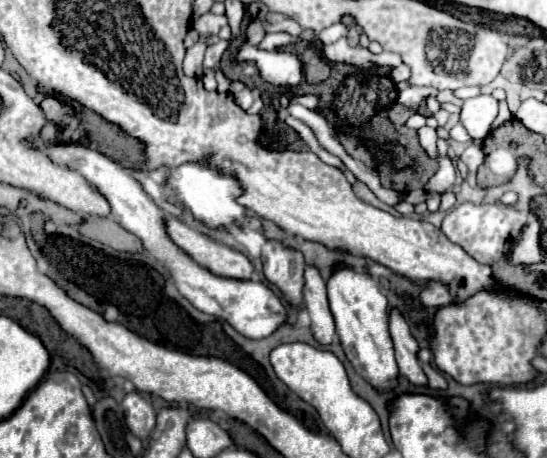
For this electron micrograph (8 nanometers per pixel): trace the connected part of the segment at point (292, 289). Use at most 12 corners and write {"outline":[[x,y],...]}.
{"outline":[[278,241],[262,249],[264,277],[300,307],[302,253]]}

